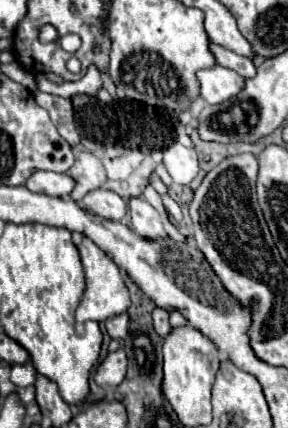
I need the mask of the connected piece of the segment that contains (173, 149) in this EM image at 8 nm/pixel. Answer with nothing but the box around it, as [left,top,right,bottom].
[164,142,198,184]

